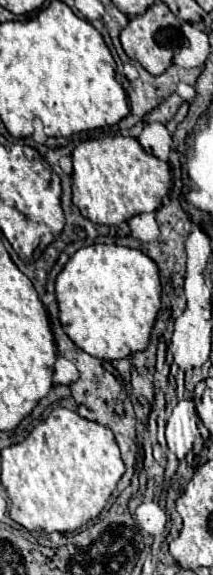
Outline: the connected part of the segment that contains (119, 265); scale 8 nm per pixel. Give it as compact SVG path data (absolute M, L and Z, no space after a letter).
M93 244L77 250L55 282L59 320L65 334L87 354L101 360L119 360L149 346L149 336L161 308L161 280L157 264L139 250L117 244Z

